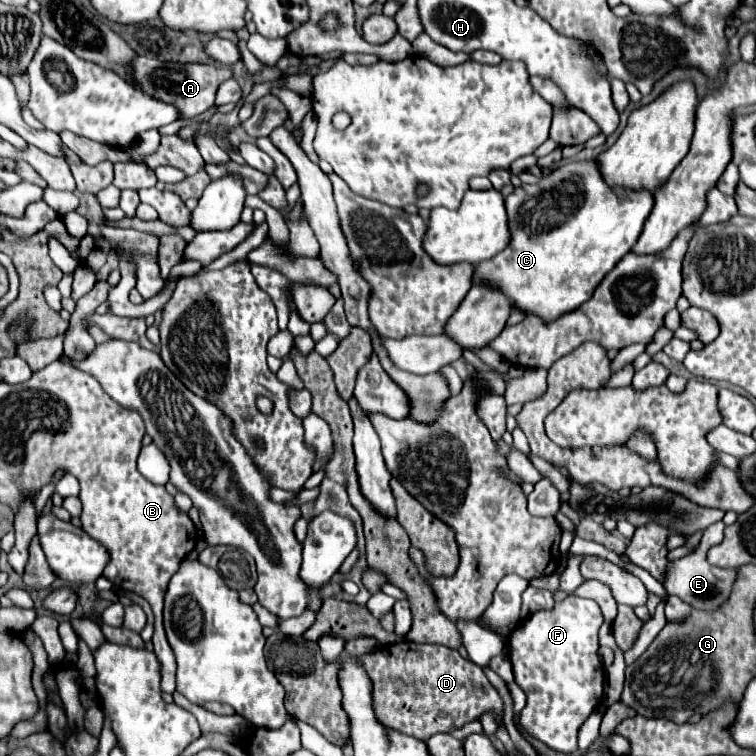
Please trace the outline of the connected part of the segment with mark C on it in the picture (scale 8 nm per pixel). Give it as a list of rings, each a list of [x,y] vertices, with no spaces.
[[[587,159],[553,169],[539,181],[539,185],[515,187],[515,191],[505,199],[505,205],[511,243],[493,259],[479,263],[473,281],[501,289],[515,299],[515,307],[525,313],[533,313],[545,321],[555,321],[589,301],[603,277],[633,249],[653,209],[653,193],[645,189],[631,191],[623,187],[609,187],[601,177],[597,161]]]

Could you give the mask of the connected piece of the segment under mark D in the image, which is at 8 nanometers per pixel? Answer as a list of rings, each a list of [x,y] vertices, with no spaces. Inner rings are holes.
[[[401,641],[389,647],[379,647],[377,651],[365,657],[363,665],[373,681],[375,715],[389,729],[397,729],[417,739],[429,739],[435,733],[447,733],[453,729],[461,729],[471,721],[479,721],[479,717],[487,711],[493,711],[497,715],[497,727],[503,727],[503,699],[487,681],[483,669],[461,657],[461,653],[455,649],[449,649],[445,645],[417,645]]]

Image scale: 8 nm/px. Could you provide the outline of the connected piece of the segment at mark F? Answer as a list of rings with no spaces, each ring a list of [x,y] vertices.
[[[567,597],[565,601],[557,603],[551,611],[539,611],[521,621],[521,625],[509,637],[509,657],[515,671],[515,683],[527,695],[527,705],[519,715],[519,723],[529,731],[529,735],[563,753],[577,751],[577,731],[603,697],[605,667],[597,655],[597,633],[601,623],[601,609],[597,609],[593,601],[581,597]]]

